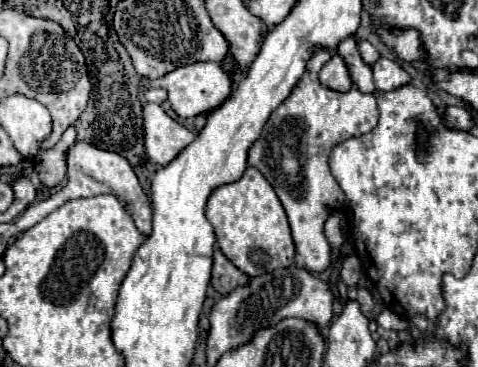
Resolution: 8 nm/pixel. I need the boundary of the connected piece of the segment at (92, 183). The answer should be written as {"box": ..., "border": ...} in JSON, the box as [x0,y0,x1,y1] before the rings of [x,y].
{"box":[17,143,151,237],"border":[[[75,143],[75,147],[71,147],[67,151],[67,185],[61,187],[57,193],[51,193],[35,203],[31,203],[23,215],[19,215],[17,219],[17,229],[19,231],[25,231],[29,227],[33,227],[35,223],[39,223],[45,215],[49,215],[51,211],[55,211],[57,207],[61,207],[65,201],[71,201],[71,199],[77,199],[77,197],[95,197],[95,195],[101,195],[101,193],[111,193],[115,195],[123,205],[125,209],[131,213],[137,229],[147,237],[151,233],[151,201],[149,197],[145,195],[143,187],[139,185],[139,179],[135,175],[135,171],[131,169],[131,165],[127,163],[125,157],[113,153],[113,151],[101,151],[97,147],[93,147],[91,143]]]}

